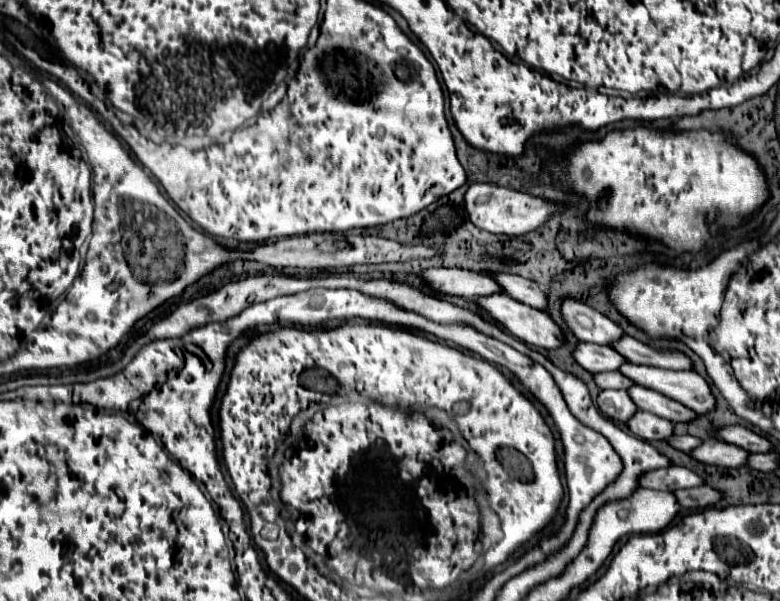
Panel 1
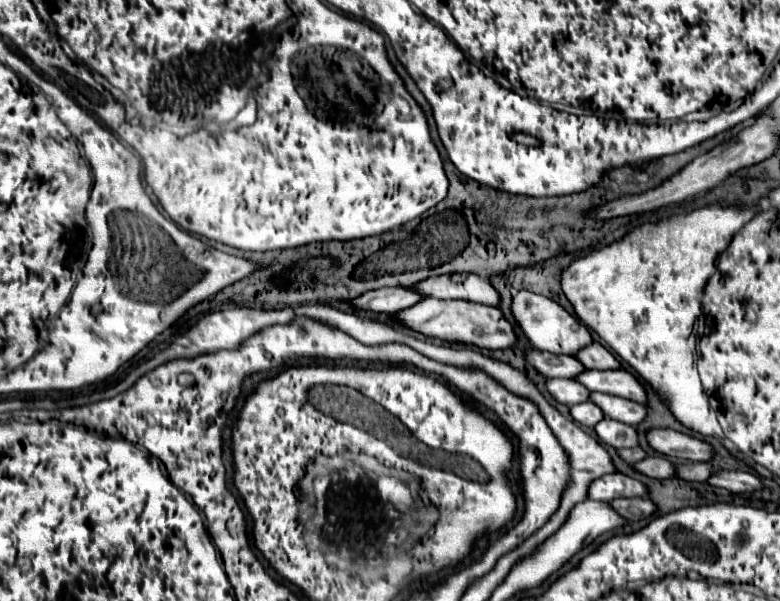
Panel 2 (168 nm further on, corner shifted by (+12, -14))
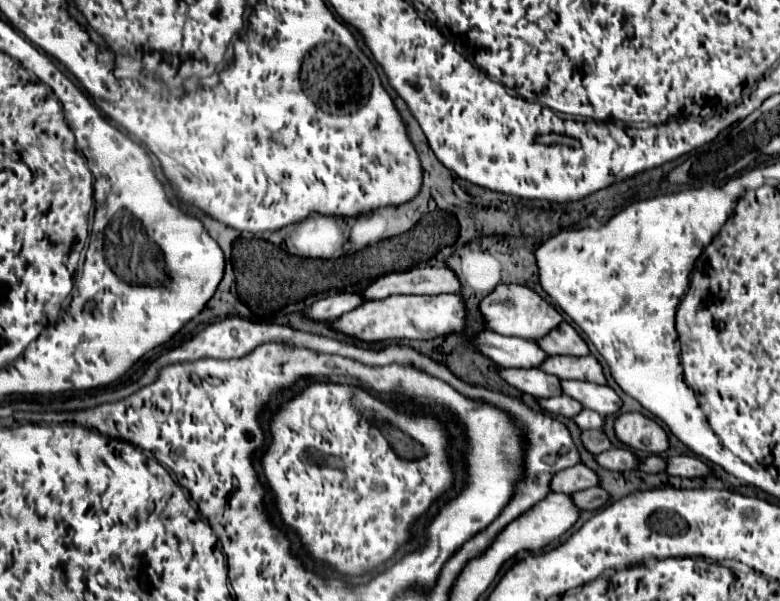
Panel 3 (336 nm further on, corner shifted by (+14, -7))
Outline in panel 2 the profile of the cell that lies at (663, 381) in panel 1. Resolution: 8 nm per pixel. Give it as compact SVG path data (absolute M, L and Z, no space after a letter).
M618 368L618 370L586 370L586 372L582 372L582 376L574 376L574 378L582 386L586 386L588 390L628 398L628 400L634 400L640 404L646 402L646 392L644 392L642 384L624 368Z

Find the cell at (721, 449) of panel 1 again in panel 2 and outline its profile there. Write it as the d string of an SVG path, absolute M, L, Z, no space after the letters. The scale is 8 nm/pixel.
M646 456L644 460L634 462L632 468L650 478L672 478L674 476L674 464L670 464L662 456Z

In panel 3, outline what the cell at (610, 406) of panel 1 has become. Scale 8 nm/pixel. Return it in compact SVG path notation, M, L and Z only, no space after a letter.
M560 395L560 397L550 397L550 399L538 399L540 401L540 405L546 409L546 411L550 411L550 413L554 413L554 415L562 415L562 417L576 417L584 407L580 407L578 405L578 401L576 399L572 399L572 397L566 397L566 395Z

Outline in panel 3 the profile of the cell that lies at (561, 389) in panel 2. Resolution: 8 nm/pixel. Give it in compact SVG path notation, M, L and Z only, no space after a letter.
M502 369L500 375L516 389L534 397L558 397L562 395L560 377L554 377L542 369Z

